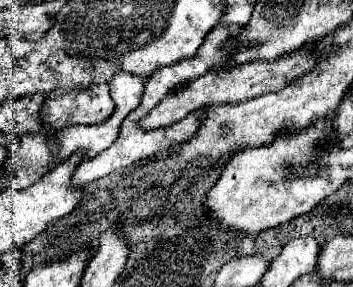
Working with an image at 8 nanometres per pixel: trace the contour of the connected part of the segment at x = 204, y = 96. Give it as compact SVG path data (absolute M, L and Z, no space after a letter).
M296 50L272 62L248 62L248 64L242 64L230 70L220 70L220 72L210 70L204 76L188 82L186 86L168 92L160 100L160 104L156 104L138 124L142 130L154 130L160 126L176 124L184 120L188 114L194 114L202 108L210 108L218 104L240 104L240 102L258 98L266 92L276 92L276 90L282 90L286 84L290 84L290 80L294 80L298 72L306 72L306 68L312 68L312 66L314 66L314 56L306 56L306 52Z

